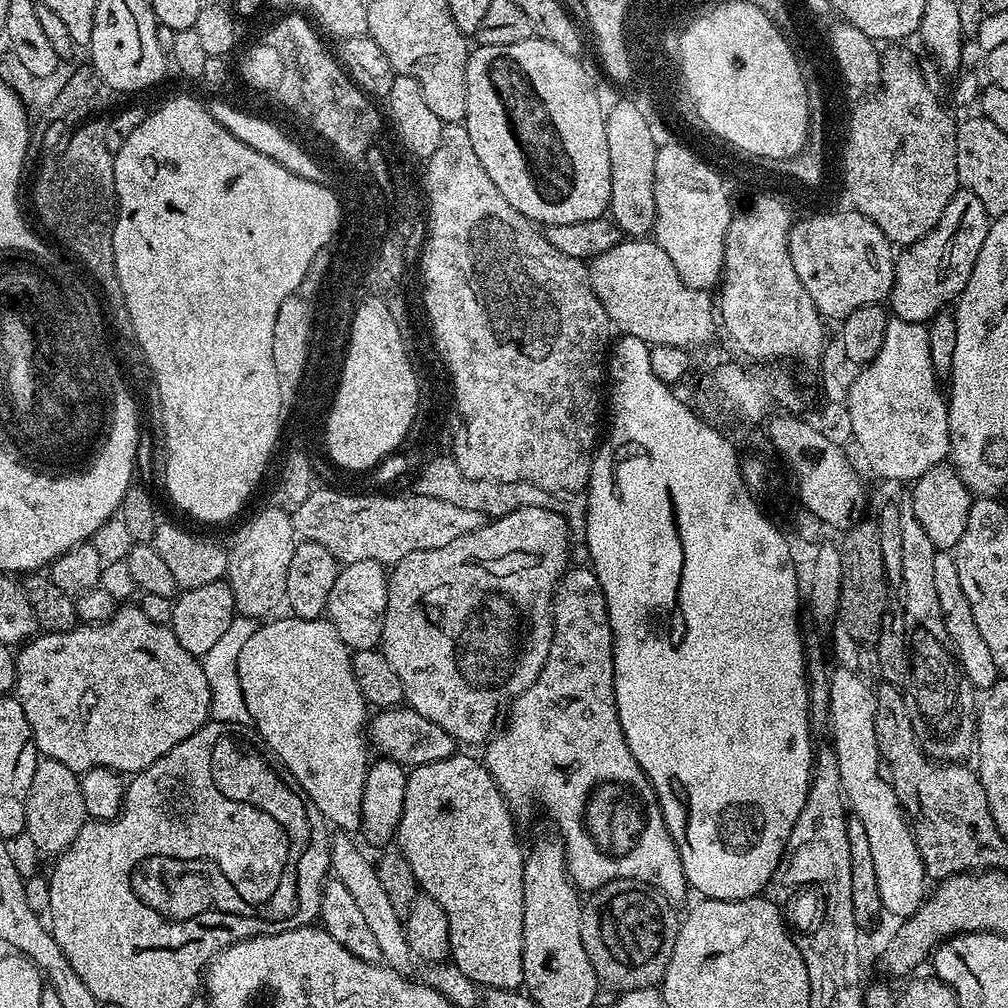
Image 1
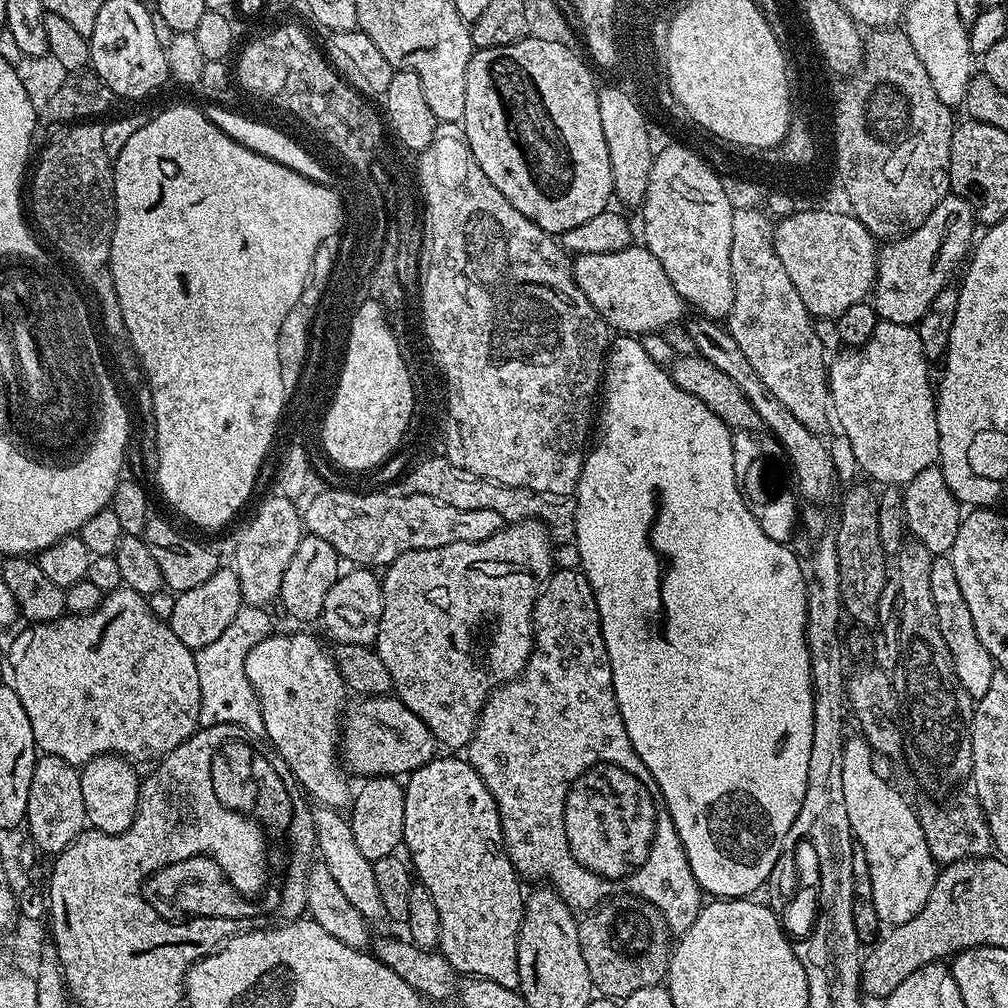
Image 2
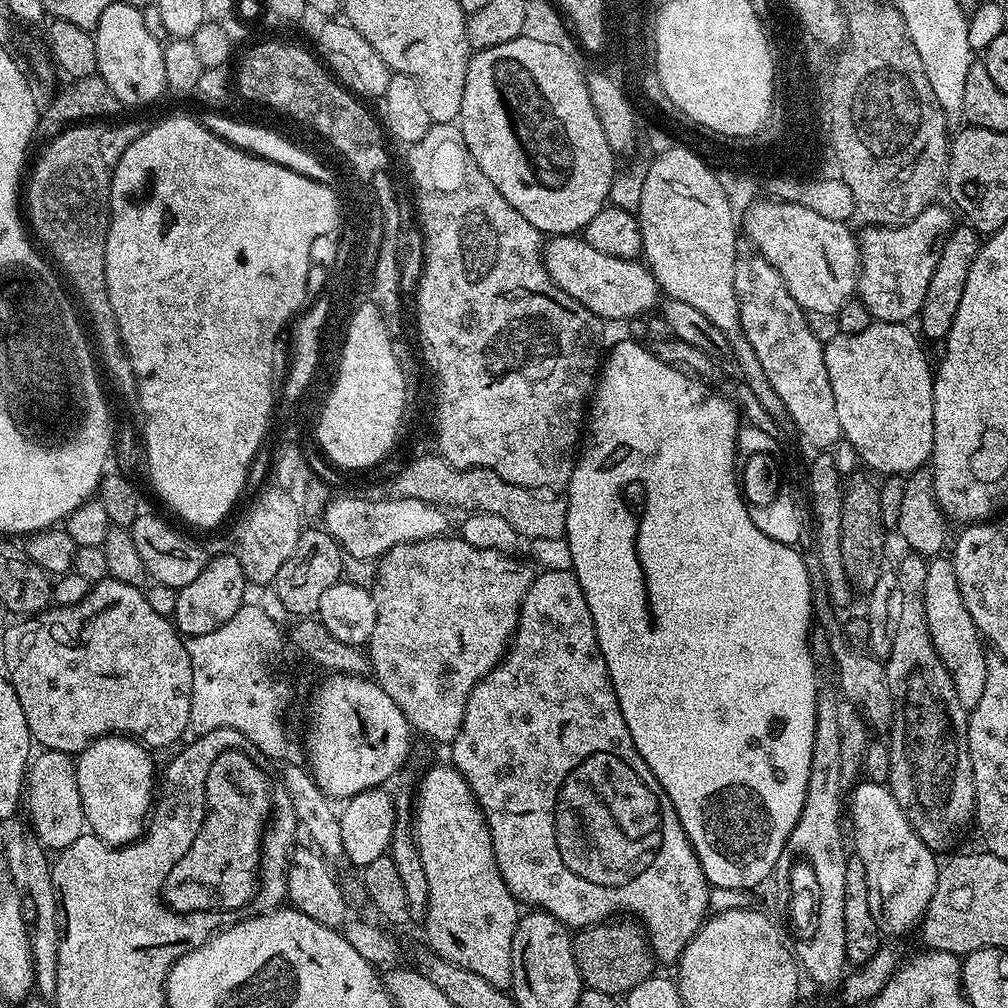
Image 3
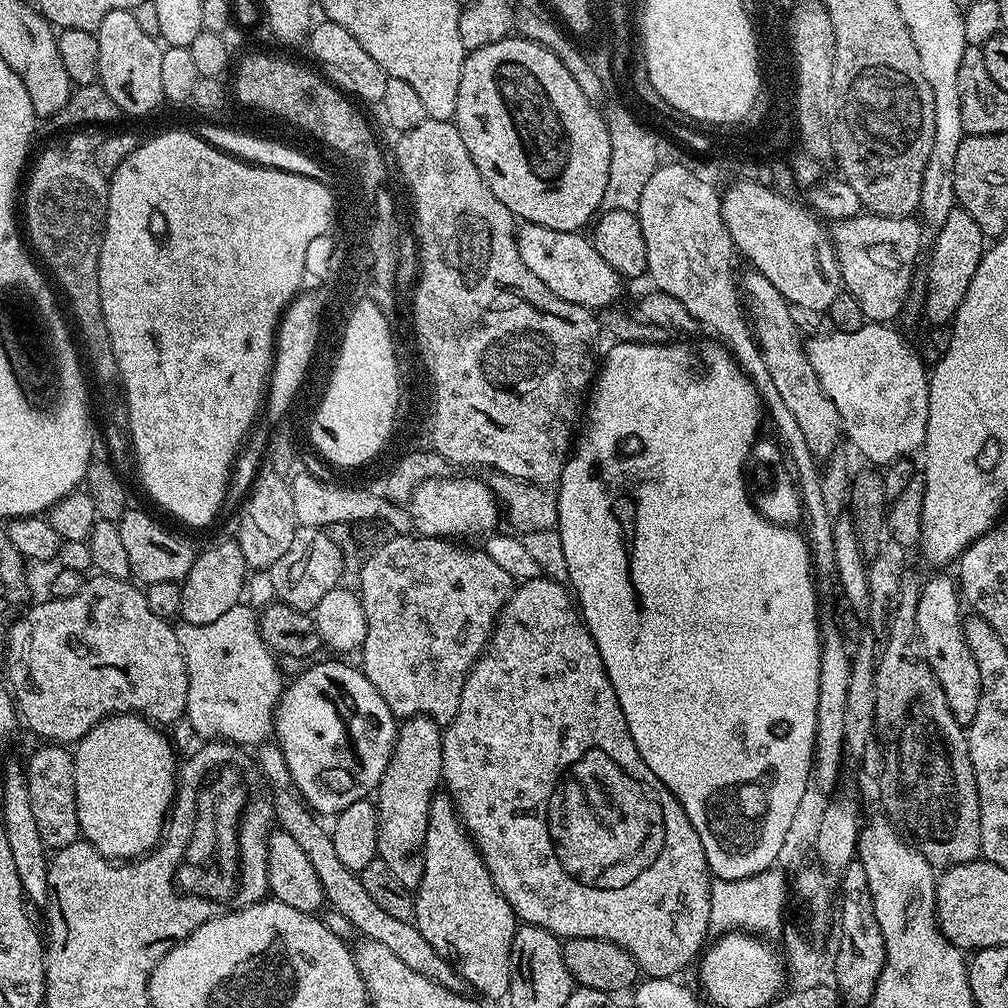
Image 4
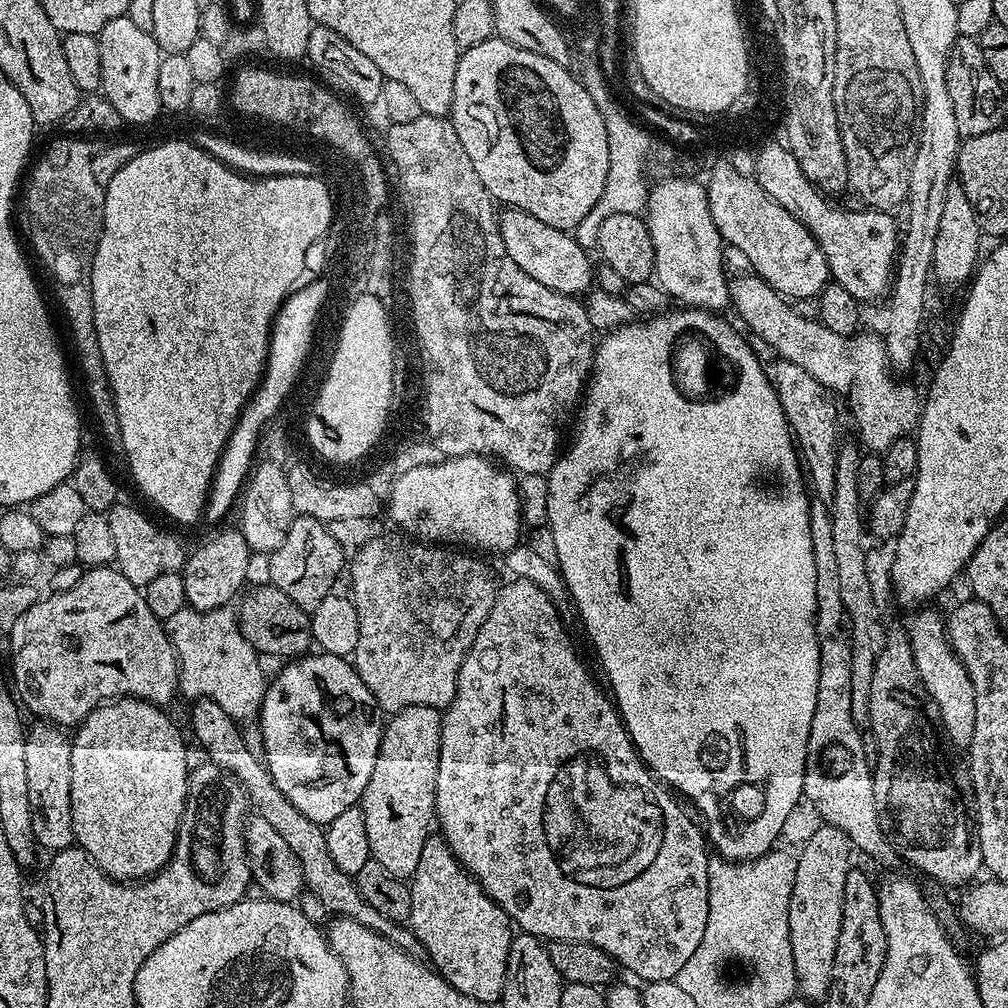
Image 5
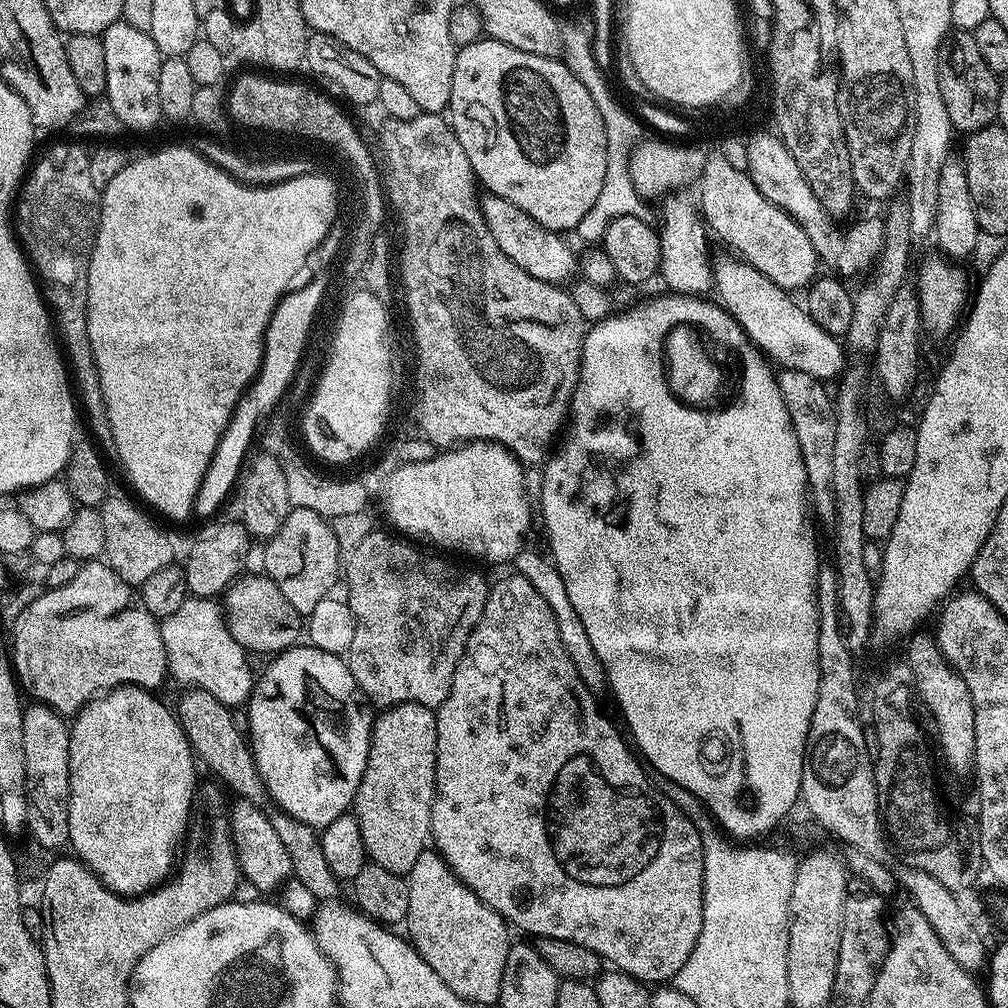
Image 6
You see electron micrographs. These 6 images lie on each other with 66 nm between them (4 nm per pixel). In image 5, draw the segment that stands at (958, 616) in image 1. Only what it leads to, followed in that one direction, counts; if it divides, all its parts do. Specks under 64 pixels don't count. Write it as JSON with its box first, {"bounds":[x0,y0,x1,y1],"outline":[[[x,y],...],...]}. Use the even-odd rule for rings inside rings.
{"bounds":[907,606,974,749],"outline":[[[924,606],[912,620],[912,628],[907,629],[908,641],[914,654],[914,666],[918,666],[920,682],[929,701],[936,703],[940,711],[940,720],[944,723],[944,732],[960,747],[967,749],[974,738],[974,682],[970,682],[970,674],[966,674],[966,666],[962,666],[956,652],[948,643],[948,629],[943,615],[939,616],[934,609]]]}

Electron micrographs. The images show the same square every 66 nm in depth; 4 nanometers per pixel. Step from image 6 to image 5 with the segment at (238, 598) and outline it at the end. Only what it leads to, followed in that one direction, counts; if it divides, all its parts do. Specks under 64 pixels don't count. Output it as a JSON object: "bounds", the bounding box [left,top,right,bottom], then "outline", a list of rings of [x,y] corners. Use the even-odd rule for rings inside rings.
{"bounds":[239,583,313,658],"outline":[[[271,583],[245,591],[239,604],[240,630],[246,638],[246,642],[258,653],[264,656],[266,654],[296,658],[313,647],[309,613],[294,602],[290,602],[290,598],[286,598],[286,594],[282,594],[282,590],[278,590]]]}

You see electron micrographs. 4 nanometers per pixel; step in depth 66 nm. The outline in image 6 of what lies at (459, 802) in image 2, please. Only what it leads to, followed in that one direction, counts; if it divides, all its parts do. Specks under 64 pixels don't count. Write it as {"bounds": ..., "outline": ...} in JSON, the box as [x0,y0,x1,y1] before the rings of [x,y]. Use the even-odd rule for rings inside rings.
{"bounds":[406,850,509,1006],"outline":[[[425,850],[418,854],[418,862],[410,866],[406,879],[410,890],[406,936],[412,947],[427,962],[430,970],[434,970],[434,974],[438,974],[438,978],[442,978],[442,982],[446,982],[446,986],[454,990],[454,994],[474,1002],[477,1006],[495,1005],[500,998],[504,967],[508,961],[509,925],[457,878],[448,863],[435,850]]]}

